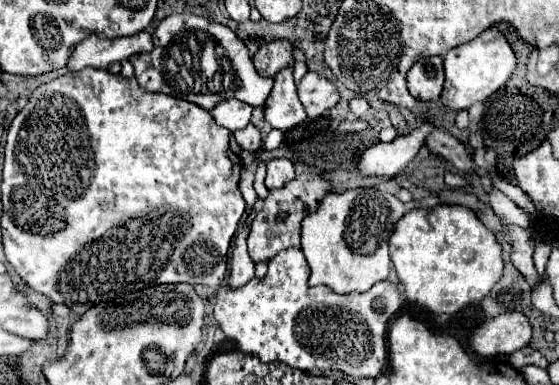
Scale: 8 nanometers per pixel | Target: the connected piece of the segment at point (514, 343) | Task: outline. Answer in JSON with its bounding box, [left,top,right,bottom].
[471,311,531,357]

